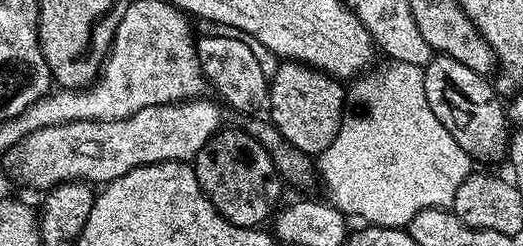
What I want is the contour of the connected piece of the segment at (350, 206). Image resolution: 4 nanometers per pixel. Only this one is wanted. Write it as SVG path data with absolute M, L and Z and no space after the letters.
M398 60L384 63L358 75L348 85L341 125L331 146L316 157L315 168L319 176L321 172L325 192L329 195L326 196L328 203L344 212L346 217L358 216L366 225L379 228L405 228L415 214L423 210L452 209L455 190L463 186L470 174L471 158L463 146L447 134L447 126L435 118L431 102L427 102L425 69Z

